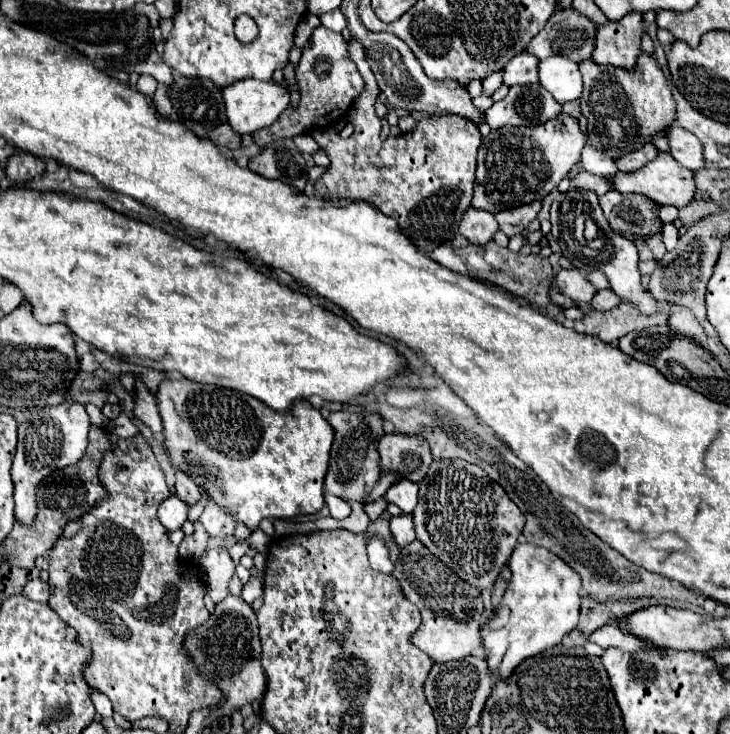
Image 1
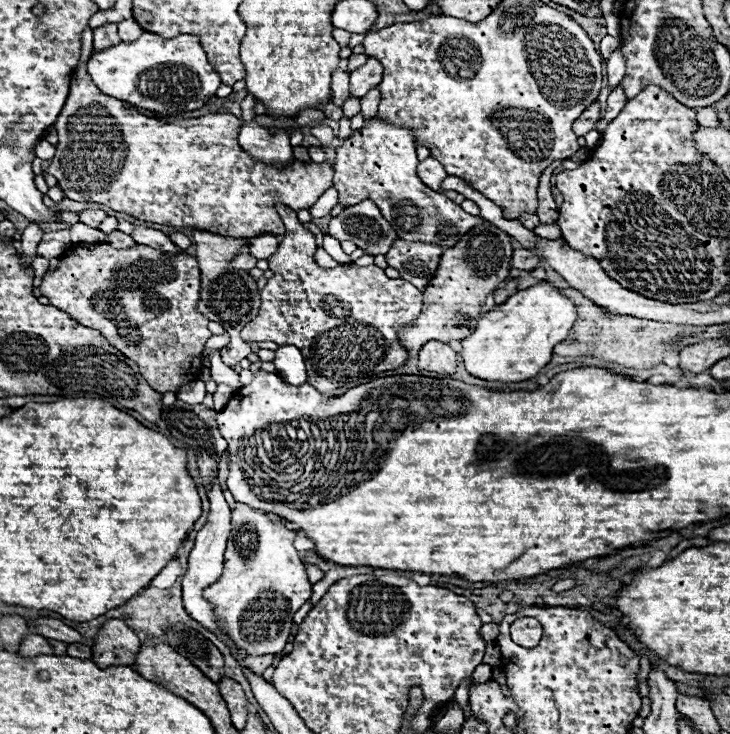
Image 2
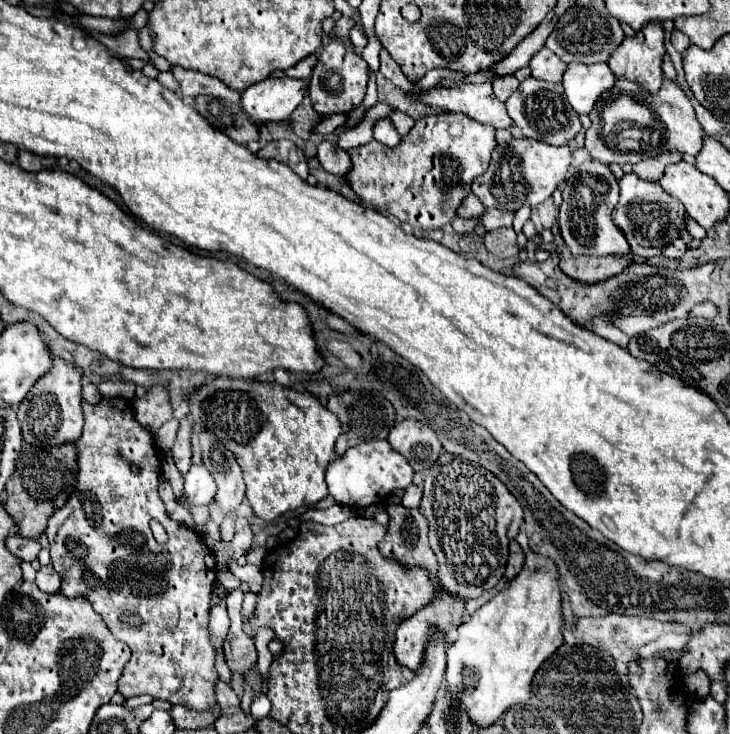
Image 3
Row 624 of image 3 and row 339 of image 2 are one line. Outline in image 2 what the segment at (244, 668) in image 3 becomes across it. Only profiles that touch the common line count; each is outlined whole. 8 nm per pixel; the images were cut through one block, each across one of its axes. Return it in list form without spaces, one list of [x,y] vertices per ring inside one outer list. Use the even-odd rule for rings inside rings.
[[[194,230],[194,242],[196,242],[196,258],[200,262],[200,300],[198,300],[198,312],[202,312],[208,320],[214,320],[226,328],[230,334],[230,344],[220,350],[222,362],[228,366],[238,364],[242,358],[246,358],[252,348],[248,342],[240,338],[240,330],[258,316],[260,308],[260,290],[250,276],[250,272],[230,272],[230,260],[240,254],[242,246],[248,246],[248,240],[232,240],[220,234]]]

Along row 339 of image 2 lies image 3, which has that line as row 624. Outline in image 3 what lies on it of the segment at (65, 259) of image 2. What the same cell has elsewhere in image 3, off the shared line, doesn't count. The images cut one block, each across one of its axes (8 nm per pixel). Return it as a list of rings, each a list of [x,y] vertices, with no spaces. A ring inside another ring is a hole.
[[[102,398],[100,404],[92,406],[88,402],[82,402],[82,408],[84,408],[84,430],[82,430],[82,440],[76,442],[78,446],[78,492],[70,496],[70,502],[58,510],[58,514],[54,514],[54,518],[50,518],[48,522],[48,528],[46,528],[46,536],[48,536],[48,542],[50,542],[50,556],[52,556],[52,568],[60,574],[62,578],[62,586],[60,586],[60,594],[66,596],[66,598],[86,598],[92,608],[102,616],[102,620],[106,622],[108,630],[112,632],[114,638],[122,640],[124,644],[128,644],[128,648],[132,650],[132,656],[118,680],[118,694],[122,694],[124,698],[132,698],[132,696],[142,696],[142,694],[150,694],[152,698],[158,698],[158,700],[168,700],[172,706],[180,704],[180,706],[186,706],[190,710],[196,710],[196,712],[206,712],[210,708],[214,708],[218,704],[216,700],[216,682],[218,682],[218,674],[216,674],[216,668],[214,668],[214,662],[216,662],[216,650],[214,650],[214,642],[212,642],[212,634],[208,630],[208,616],[210,616],[210,594],[214,590],[214,584],[216,584],[216,560],[214,560],[214,554],[212,550],[204,544],[204,540],[192,532],[192,528],[186,528],[186,526],[180,526],[176,522],[170,520],[168,512],[166,512],[166,506],[164,502],[160,500],[160,494],[158,494],[158,482],[160,482],[160,474],[162,474],[162,464],[160,464],[160,452],[158,448],[152,444],[152,438],[148,436],[148,432],[136,422],[134,418],[134,412],[132,412],[132,406],[130,402],[122,400],[122,398]],[[112,400],[112,402],[108,402]],[[130,464],[136,464],[138,468],[138,474],[132,472]],[[156,520],[160,522],[166,532],[168,532],[168,542],[166,544],[158,544],[150,532],[150,522]]]

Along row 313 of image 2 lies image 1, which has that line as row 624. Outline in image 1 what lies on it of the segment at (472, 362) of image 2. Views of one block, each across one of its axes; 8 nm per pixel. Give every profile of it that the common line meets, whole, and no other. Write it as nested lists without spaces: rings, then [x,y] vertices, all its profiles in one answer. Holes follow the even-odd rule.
[[[518,544],[508,562],[512,580],[494,612],[492,622],[482,628],[482,642],[488,652],[488,666],[494,676],[508,678],[526,658],[556,646],[580,618],[582,582],[562,558],[534,544]]]

